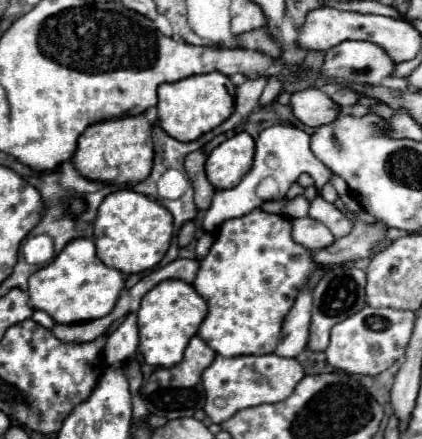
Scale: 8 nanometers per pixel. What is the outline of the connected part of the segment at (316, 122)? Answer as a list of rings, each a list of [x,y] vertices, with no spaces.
[[[317,87],[295,91],[291,95],[289,107],[293,115],[307,127],[319,127],[319,125],[331,123],[341,113],[341,107],[337,107],[337,103],[333,103],[327,97],[327,93],[323,93]]]

